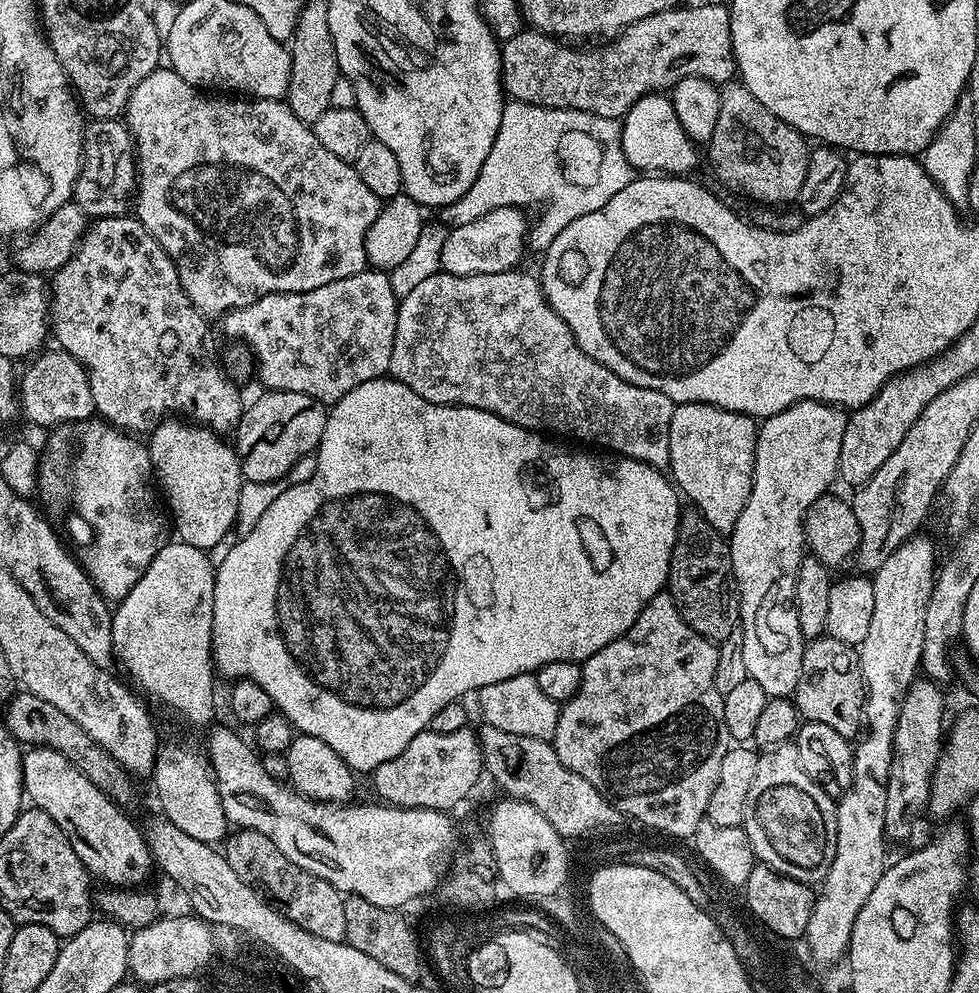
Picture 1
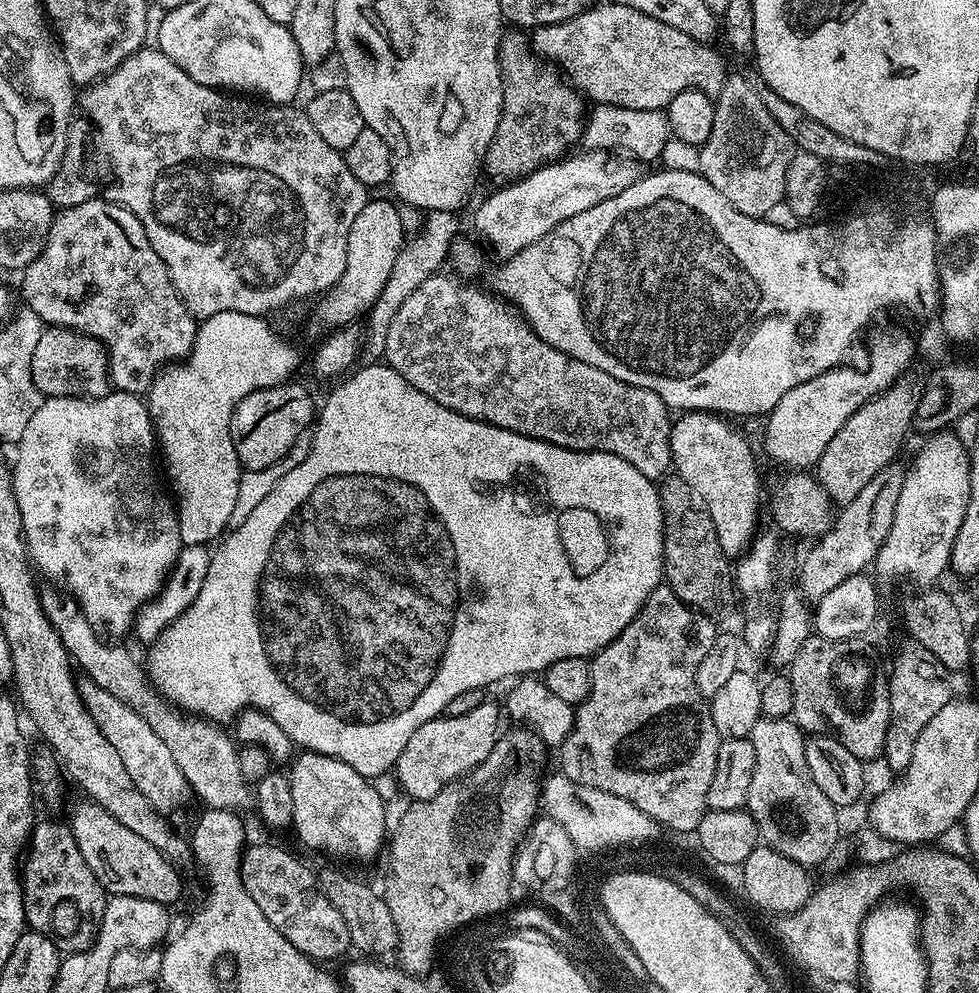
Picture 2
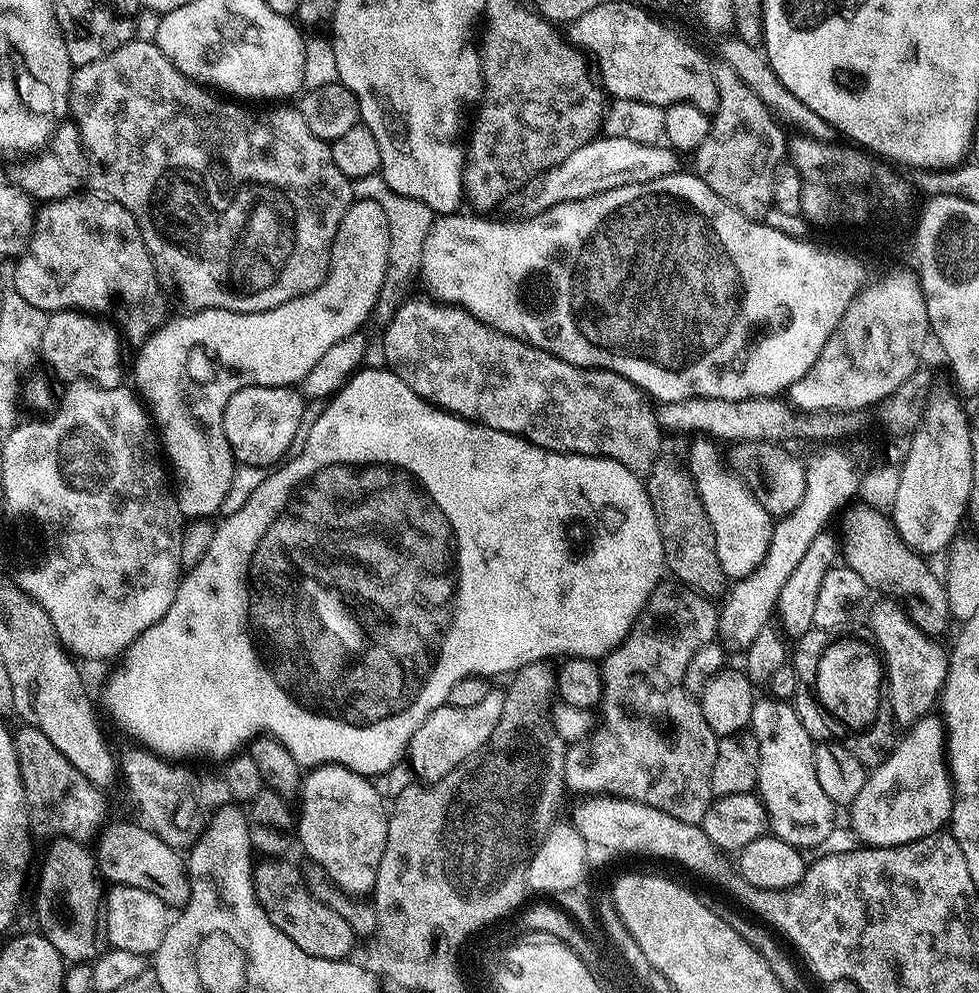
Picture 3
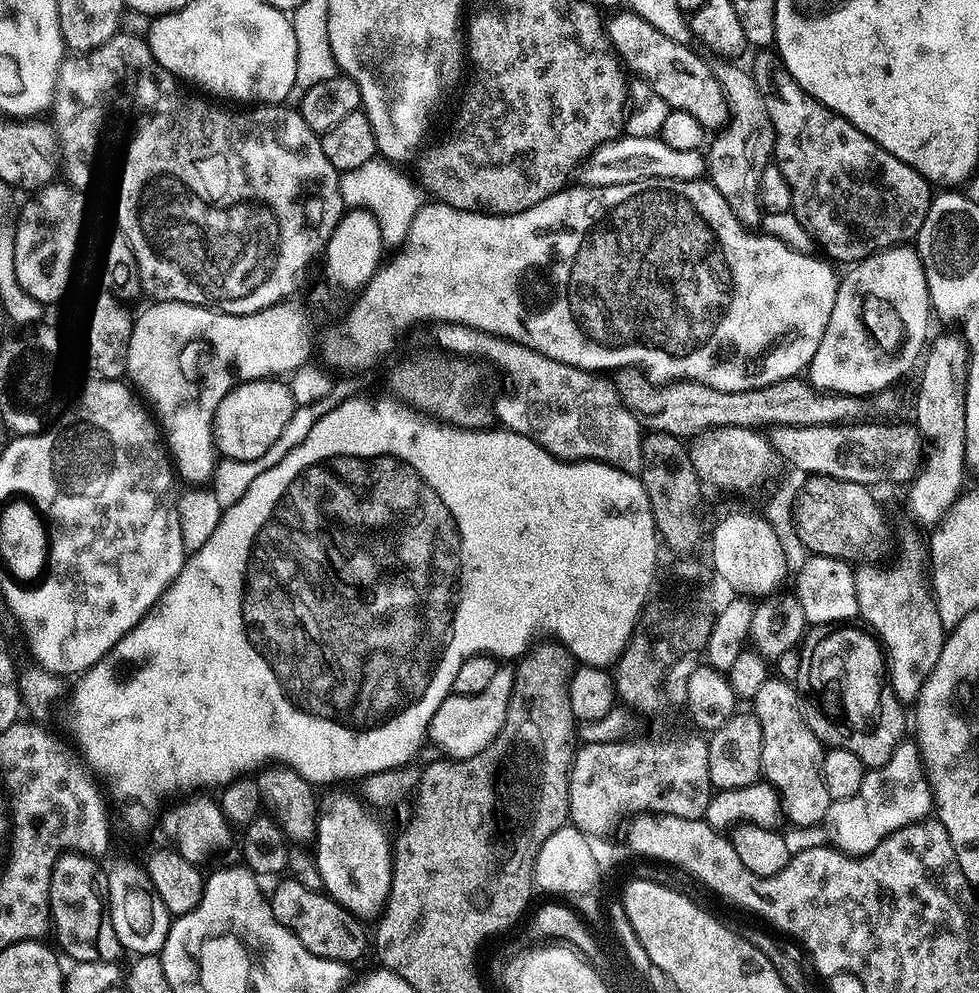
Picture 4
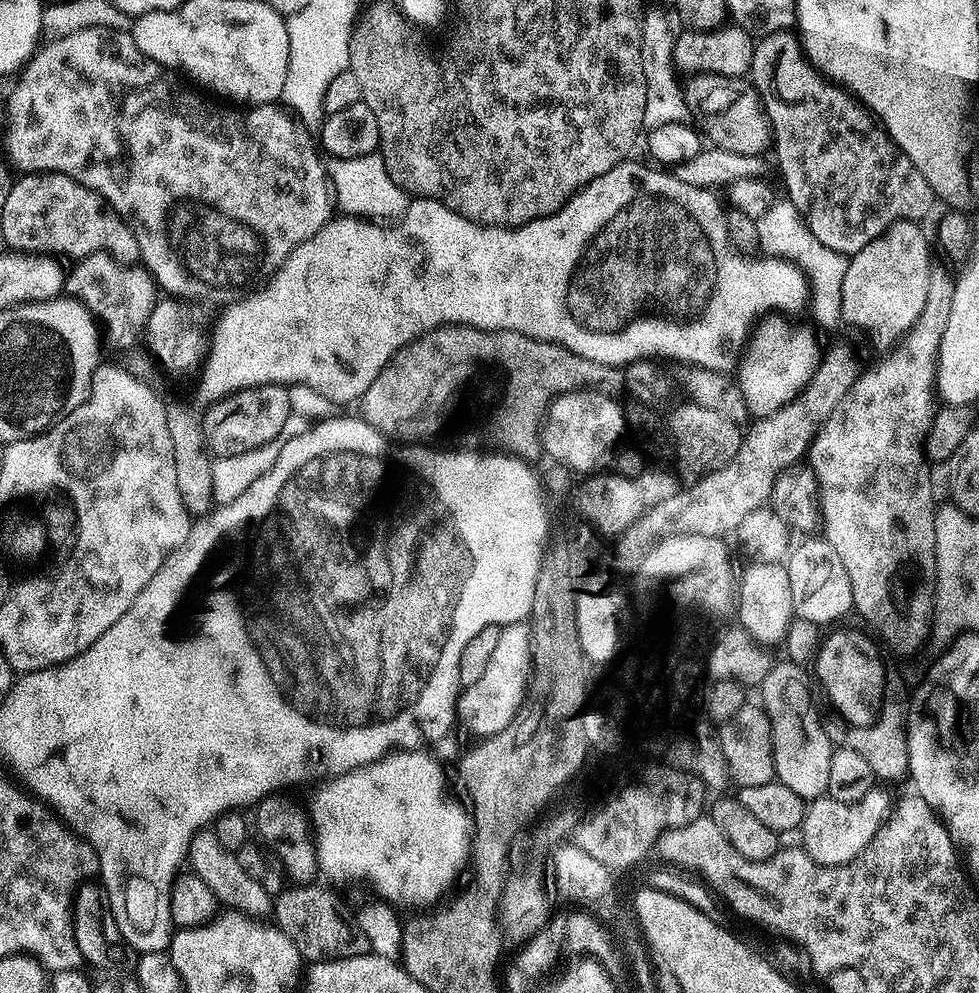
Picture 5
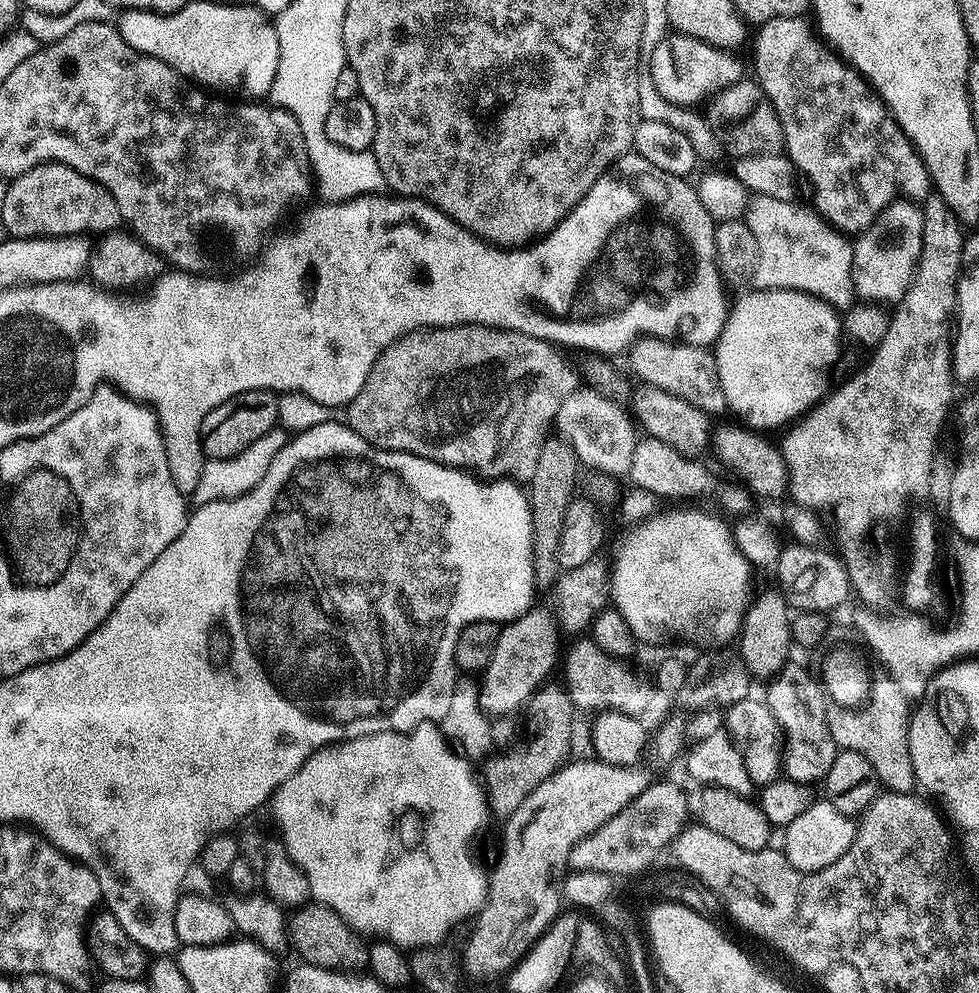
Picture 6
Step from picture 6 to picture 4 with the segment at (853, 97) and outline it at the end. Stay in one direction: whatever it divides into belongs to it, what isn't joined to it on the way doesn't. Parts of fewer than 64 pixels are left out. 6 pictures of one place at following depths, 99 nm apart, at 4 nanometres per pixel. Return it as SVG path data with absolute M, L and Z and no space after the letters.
M775 51L757 52L760 53L756 61L750 64L750 71L758 90L764 95L766 110L776 131L774 163L782 170L782 178L786 178L792 191L792 213L821 248L819 251L837 265L851 266L883 248L904 246L915 241L932 205L933 185L925 176L918 174L918 170L906 166L906 162L894 158L894 154L878 146L878 142L862 134L858 126L806 94L806 90L802 90L802 86L798 86L798 82L784 68Z

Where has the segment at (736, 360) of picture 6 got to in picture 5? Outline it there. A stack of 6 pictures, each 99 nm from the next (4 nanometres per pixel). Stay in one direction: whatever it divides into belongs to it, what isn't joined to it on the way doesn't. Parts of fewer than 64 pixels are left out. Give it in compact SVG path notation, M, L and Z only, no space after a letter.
M768 330L763 332L756 348L756 354L748 362L746 360L744 370L742 368L739 371L738 383L749 413L763 417L799 396L818 365L818 351L816 352L815 338L808 332L792 332L789 336L779 336Z

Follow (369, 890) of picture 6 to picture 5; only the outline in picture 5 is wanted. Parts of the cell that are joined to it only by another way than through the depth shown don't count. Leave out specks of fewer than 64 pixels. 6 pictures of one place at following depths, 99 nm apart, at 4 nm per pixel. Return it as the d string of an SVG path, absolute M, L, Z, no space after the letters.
M398 750L393 754L375 760L372 764L367 764L361 768L355 768L345 776L331 777L323 785L324 789L317 794L310 804L310 819L314 829L314 839L316 842L316 857L320 863L320 872L328 876L353 876L356 880L369 880L374 887L380 891L379 895L393 905L412 904L415 900L428 900L431 896L436 896L452 879L456 876L456 871L460 868L460 863L467 861L470 856L472 845L472 819L469 813L454 800L444 793L444 768L432 756L427 756L424 750Z

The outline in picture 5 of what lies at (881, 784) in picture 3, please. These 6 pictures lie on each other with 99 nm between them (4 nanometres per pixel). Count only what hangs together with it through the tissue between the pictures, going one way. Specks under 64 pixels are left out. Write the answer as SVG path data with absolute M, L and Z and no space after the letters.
M873 786L866 798L858 798L858 802L838 802L828 795L813 800L807 805L804 813L802 847L818 864L845 864L850 862L878 834L878 830L887 822L894 809L894 800L888 797L884 786Z

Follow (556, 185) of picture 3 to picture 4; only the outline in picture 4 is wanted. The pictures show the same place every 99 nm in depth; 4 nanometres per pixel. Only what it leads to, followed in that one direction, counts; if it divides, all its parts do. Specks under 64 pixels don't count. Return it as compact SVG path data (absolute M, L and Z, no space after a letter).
M624 134L596 148L583 165L583 172L583 183L598 188L650 178L698 180L705 175L706 156L701 150L674 150L674 146L666 146L666 142L659 136L634 138Z

